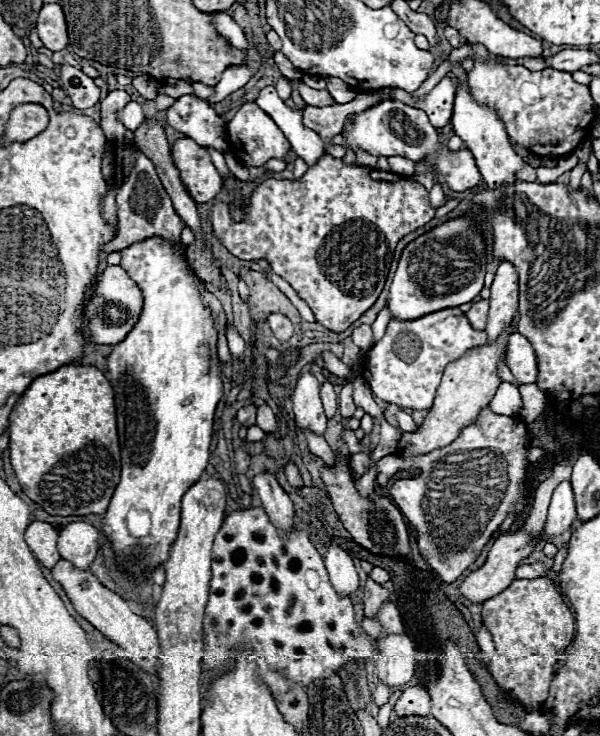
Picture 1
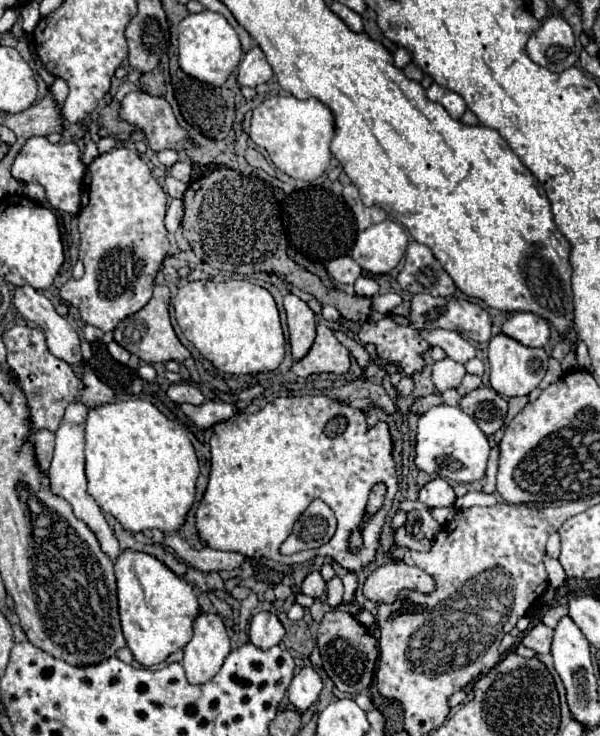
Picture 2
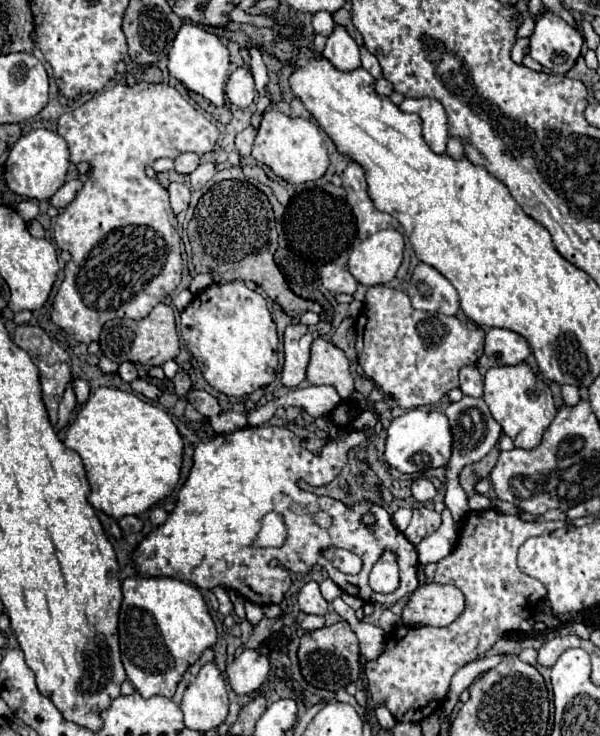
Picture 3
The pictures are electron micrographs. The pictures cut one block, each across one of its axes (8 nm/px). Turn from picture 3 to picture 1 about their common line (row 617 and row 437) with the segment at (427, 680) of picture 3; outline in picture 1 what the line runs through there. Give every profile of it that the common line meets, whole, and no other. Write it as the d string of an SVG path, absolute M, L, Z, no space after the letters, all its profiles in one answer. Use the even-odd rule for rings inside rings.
M484 408L472 426L464 428L462 434L452 444L448 444L446 448L440 448L438 452L424 454L422 458L378 460L376 482L380 486L388 488L388 486L394 486L396 482L422 484L424 504L434 504L434 522L430 514L426 514L428 510L422 508L424 530L422 532L416 530L414 534L416 534L416 542L418 542L422 558L436 570L436 574L444 582L454 582L470 564L474 564L482 548L488 544L492 532L504 522L508 514L520 514L524 510L526 502L520 500L520 482L526 476L528 450L530 450L530 442L528 442L528 428L524 420L512 418L512 416L500 416L500 414L494 414L490 408ZM482 448L490 448L496 452L470 452L470 450L482 450Z

